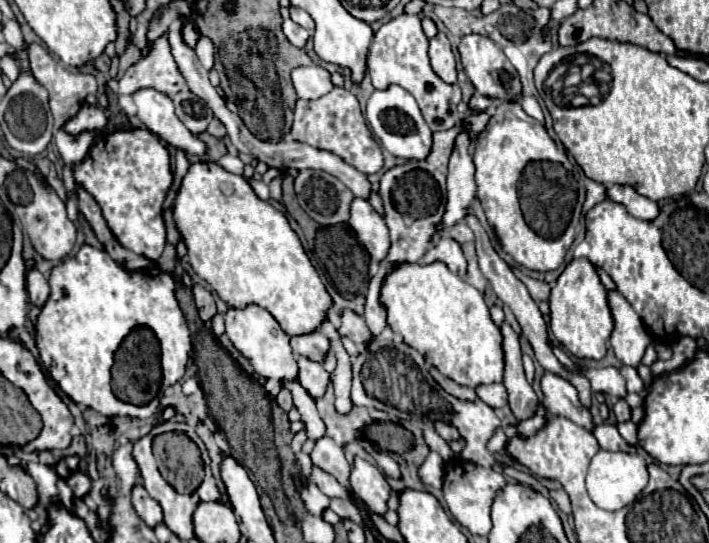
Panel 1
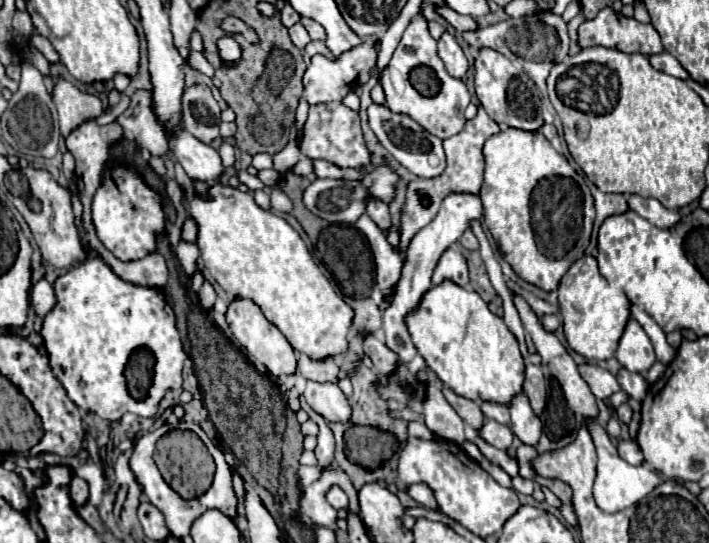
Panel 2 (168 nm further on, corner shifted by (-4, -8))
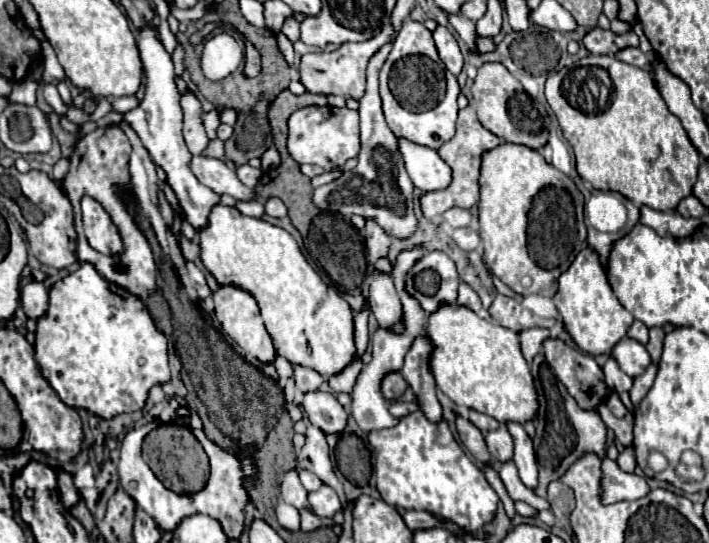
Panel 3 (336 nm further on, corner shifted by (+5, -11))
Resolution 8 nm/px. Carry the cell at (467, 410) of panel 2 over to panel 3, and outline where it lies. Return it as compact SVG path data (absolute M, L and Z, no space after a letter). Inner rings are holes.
M457 417L457 431L459 431L459 439L471 451L471 455L483 465L491 465L491 455L483 439L483 433L469 419L463 419L463 417Z

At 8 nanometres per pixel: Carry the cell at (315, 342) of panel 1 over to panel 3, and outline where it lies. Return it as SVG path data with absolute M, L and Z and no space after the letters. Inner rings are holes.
M295 365L295 384L303 393L317 391L321 383L323 383L323 377L317 371L313 371L309 367Z

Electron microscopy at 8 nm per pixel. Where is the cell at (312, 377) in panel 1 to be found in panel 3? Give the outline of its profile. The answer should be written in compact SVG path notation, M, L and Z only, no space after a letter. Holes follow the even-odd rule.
M323 391L305 393L303 409L305 409L311 425L321 429L323 433L339 435L345 431L349 415L343 409L343 405L335 399L333 393L323 393Z

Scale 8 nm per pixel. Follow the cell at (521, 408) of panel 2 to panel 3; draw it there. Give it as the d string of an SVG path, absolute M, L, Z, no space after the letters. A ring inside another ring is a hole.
M507 423L507 429L515 441L515 465L519 469L519 477L521 481L529 487L535 489L537 487L537 463L535 463L535 449L533 443L529 439L529 435L525 433L523 425L519 423Z

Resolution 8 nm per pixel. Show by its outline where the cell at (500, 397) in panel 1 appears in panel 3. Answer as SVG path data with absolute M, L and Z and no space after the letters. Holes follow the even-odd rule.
M471 411L471 413L469 413L469 421L471 421L477 429L481 429L483 433L493 431L493 429L497 429L497 427L499 427L499 423L497 423L493 417L483 415L483 413L479 413L479 411Z

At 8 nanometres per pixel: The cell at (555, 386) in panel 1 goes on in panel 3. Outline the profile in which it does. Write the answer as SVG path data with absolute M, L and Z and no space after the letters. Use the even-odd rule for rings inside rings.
M609 457L603 459L601 485L603 485L603 503L635 501L649 493L649 485L643 477L621 471L615 461L609 461Z

